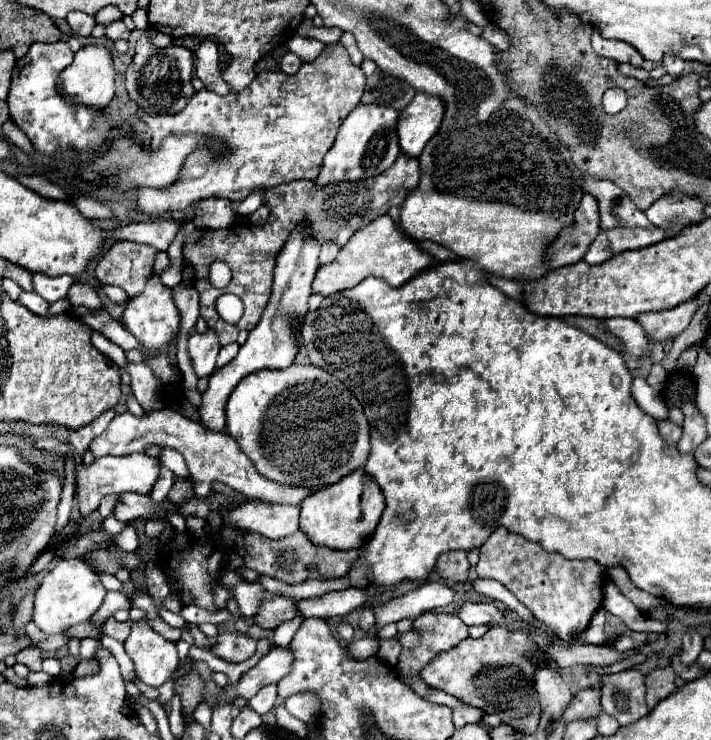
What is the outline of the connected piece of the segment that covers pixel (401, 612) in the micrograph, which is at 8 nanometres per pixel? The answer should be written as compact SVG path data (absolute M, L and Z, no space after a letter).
M425 582L415 590L393 598L391 602L375 606L375 630L379 632L389 622L399 622L403 618L415 620L429 610L445 608L453 602L453 596L455 592L449 586L441 582Z

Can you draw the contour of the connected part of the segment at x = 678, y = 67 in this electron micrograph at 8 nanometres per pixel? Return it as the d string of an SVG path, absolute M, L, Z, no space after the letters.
M665 56L661 64L665 66L667 74L671 74L671 76L681 76L681 72L683 72L683 68L685 68L685 60L681 60L681 58L677 58L677 56Z

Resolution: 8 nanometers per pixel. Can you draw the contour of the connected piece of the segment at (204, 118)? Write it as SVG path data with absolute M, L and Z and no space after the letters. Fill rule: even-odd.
M337 42L327 46L313 62L303 64L295 76L285 72L263 72L241 90L241 94L217 96L201 90L189 100L181 114L161 116L137 108L139 118L153 126L149 150L157 150L169 134L199 134L225 142L221 152L209 148L193 150L171 186L139 188L137 212L161 216L185 210L207 198L243 200L255 188L271 188L293 180L315 180L341 122L359 104L363 90L365 74L359 66L351 64L345 48Z

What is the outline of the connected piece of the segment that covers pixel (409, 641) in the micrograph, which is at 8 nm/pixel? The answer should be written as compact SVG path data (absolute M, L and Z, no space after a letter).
M409 630L409 632L403 632L403 634L397 634L397 640L399 640L401 648L413 650L421 644L421 634L417 630Z

